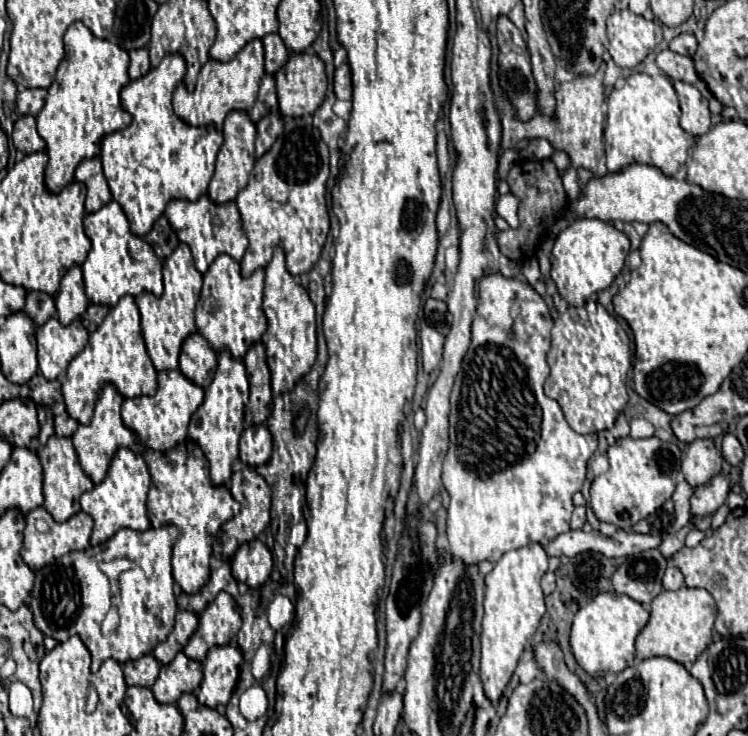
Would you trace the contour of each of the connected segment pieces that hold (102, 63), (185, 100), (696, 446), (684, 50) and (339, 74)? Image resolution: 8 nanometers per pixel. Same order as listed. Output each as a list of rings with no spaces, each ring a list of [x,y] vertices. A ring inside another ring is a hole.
[[[75,21],[65,37],[65,57],[57,69],[55,81],[47,89],[47,99],[37,115],[37,131],[47,143],[49,163],[45,169],[45,185],[59,193],[73,181],[75,167],[83,159],[99,155],[101,139],[113,131],[121,131],[131,123],[131,115],[121,105],[121,89],[129,81],[129,55],[123,47],[109,39],[97,39],[81,21]]]
[[[253,39],[249,41],[231,61],[227,63],[219,63],[217,59],[209,59],[197,77],[197,85],[195,91],[189,93],[185,83],[181,83],[173,95],[173,109],[179,117],[183,117],[183,121],[187,121],[189,125],[209,125],[215,123],[217,129],[223,127],[223,119],[229,111],[233,109],[243,109],[249,111],[251,105],[255,103],[257,91],[259,91],[259,81],[265,73],[263,67],[263,43],[261,39]]]
[[[695,439],[689,443],[687,453],[683,455],[683,473],[689,485],[697,487],[707,483],[723,467],[723,457],[717,451],[713,439]]]
[[[683,33],[683,35],[675,37],[675,39],[669,43],[669,49],[675,51],[675,53],[679,53],[679,55],[691,57],[691,55],[695,55],[695,51],[697,51],[697,39],[695,39],[695,35],[691,35],[691,33]]]
[[[347,63],[339,65],[335,71],[335,95],[337,95],[337,99],[351,99],[351,95],[353,95],[351,69]]]

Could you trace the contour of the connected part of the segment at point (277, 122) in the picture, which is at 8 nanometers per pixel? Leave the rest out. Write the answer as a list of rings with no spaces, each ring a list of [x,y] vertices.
[[[269,111],[259,123],[257,123],[257,147],[255,157],[261,157],[279,137],[283,131],[283,115],[279,111]]]

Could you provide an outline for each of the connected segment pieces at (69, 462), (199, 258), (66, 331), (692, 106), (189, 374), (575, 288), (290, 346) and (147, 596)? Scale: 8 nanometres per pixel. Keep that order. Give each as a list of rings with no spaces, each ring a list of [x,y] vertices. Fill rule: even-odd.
[[[59,435],[49,437],[47,445],[39,453],[39,459],[41,459],[41,465],[43,465],[43,495],[45,495],[43,507],[53,515],[55,521],[63,523],[71,515],[81,511],[79,497],[85,491],[93,489],[93,481],[83,473],[83,469],[79,465],[79,459],[77,459],[77,453],[73,449],[71,437],[59,437]]]
[[[207,195],[199,197],[197,201],[173,199],[173,201],[167,203],[165,215],[171,221],[171,227],[175,229],[179,241],[187,243],[191,247],[191,253],[193,253],[193,259],[195,259],[195,267],[201,273],[203,273],[203,259],[207,261],[207,265],[211,265],[211,261],[217,255],[227,253],[227,255],[231,255],[233,259],[239,261],[243,257],[245,249],[247,249],[247,235],[243,231],[241,215],[239,215],[239,209],[237,209],[235,201],[215,203]]]
[[[51,317],[45,325],[37,327],[37,355],[43,377],[59,379],[69,361],[87,345],[88,338],[81,319],[61,325],[57,317]]]
[[[675,81],[673,87],[681,101],[681,111],[683,111],[681,127],[693,137],[707,133],[711,127],[711,113],[707,99],[693,85],[687,85],[683,81]]]
[[[191,333],[179,355],[179,369],[181,373],[189,379],[195,381],[199,387],[207,387],[211,381],[211,373],[215,371],[217,365],[217,353],[213,347],[207,343],[207,339],[199,333]]]
[[[575,219],[557,239],[551,251],[551,277],[569,305],[583,305],[591,293],[607,289],[625,265],[629,239],[623,231],[601,219]]]
[[[281,247],[273,251],[273,259],[265,267],[265,291],[263,291],[263,311],[269,321],[263,333],[263,345],[267,349],[267,365],[271,369],[271,387],[275,393],[283,393],[299,381],[311,369],[317,357],[317,337],[315,337],[315,305],[311,303],[303,285],[285,267],[285,253]]]
[[[163,525],[163,527],[149,527],[145,531],[133,531],[133,529],[121,529],[117,531],[107,543],[101,543],[97,547],[91,547],[87,551],[73,551],[43,569],[35,571],[35,585],[31,591],[31,601],[29,607],[35,617],[35,625],[41,633],[65,641],[71,635],[79,635],[81,641],[87,645],[93,663],[91,669],[97,673],[99,667],[103,665],[105,659],[117,659],[119,663],[139,659],[141,655],[153,653],[155,645],[165,641],[167,635],[173,629],[175,623],[175,613],[177,613],[177,603],[175,603],[175,593],[173,593],[173,573],[171,573],[171,549],[177,537],[177,527],[175,525]],[[117,557],[127,557],[135,563],[133,569],[125,571],[119,575],[119,587],[121,587],[121,603],[119,603],[119,627],[111,635],[101,633],[101,623],[109,611],[109,579],[105,573],[99,569],[99,561],[109,561]]]

